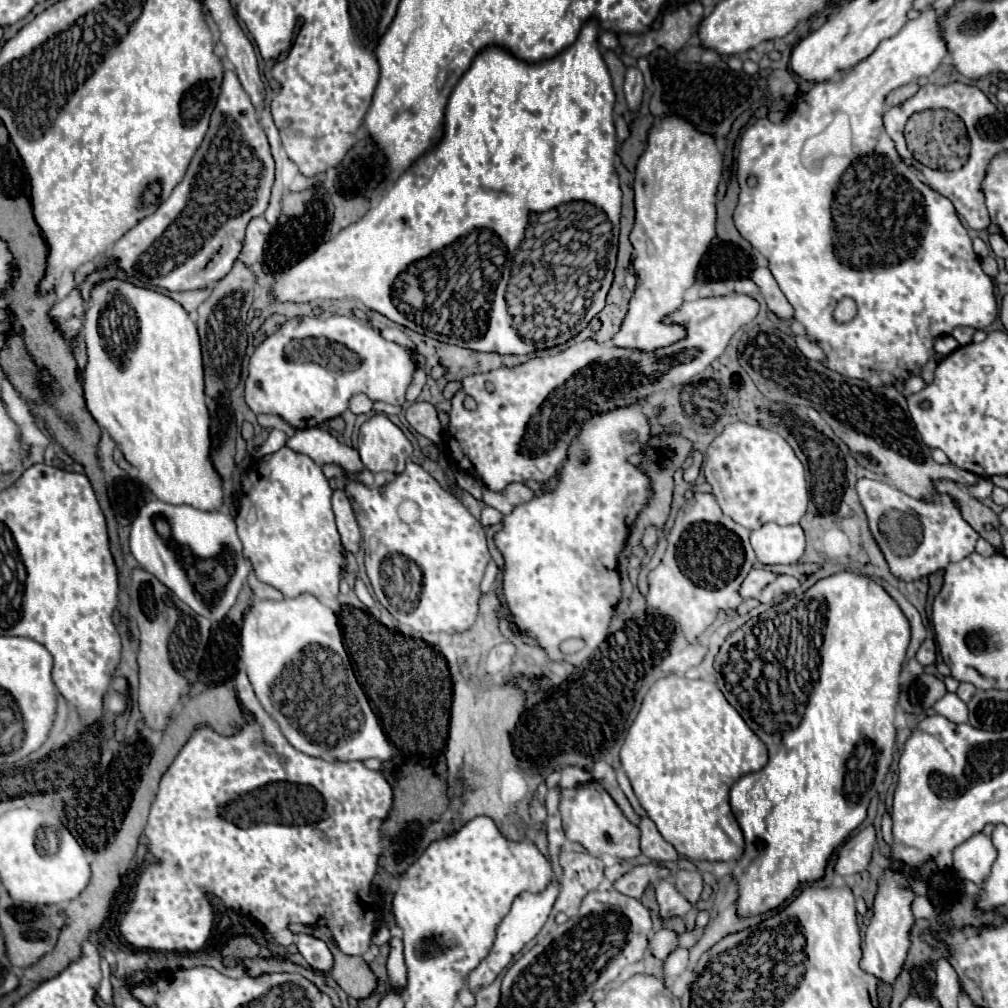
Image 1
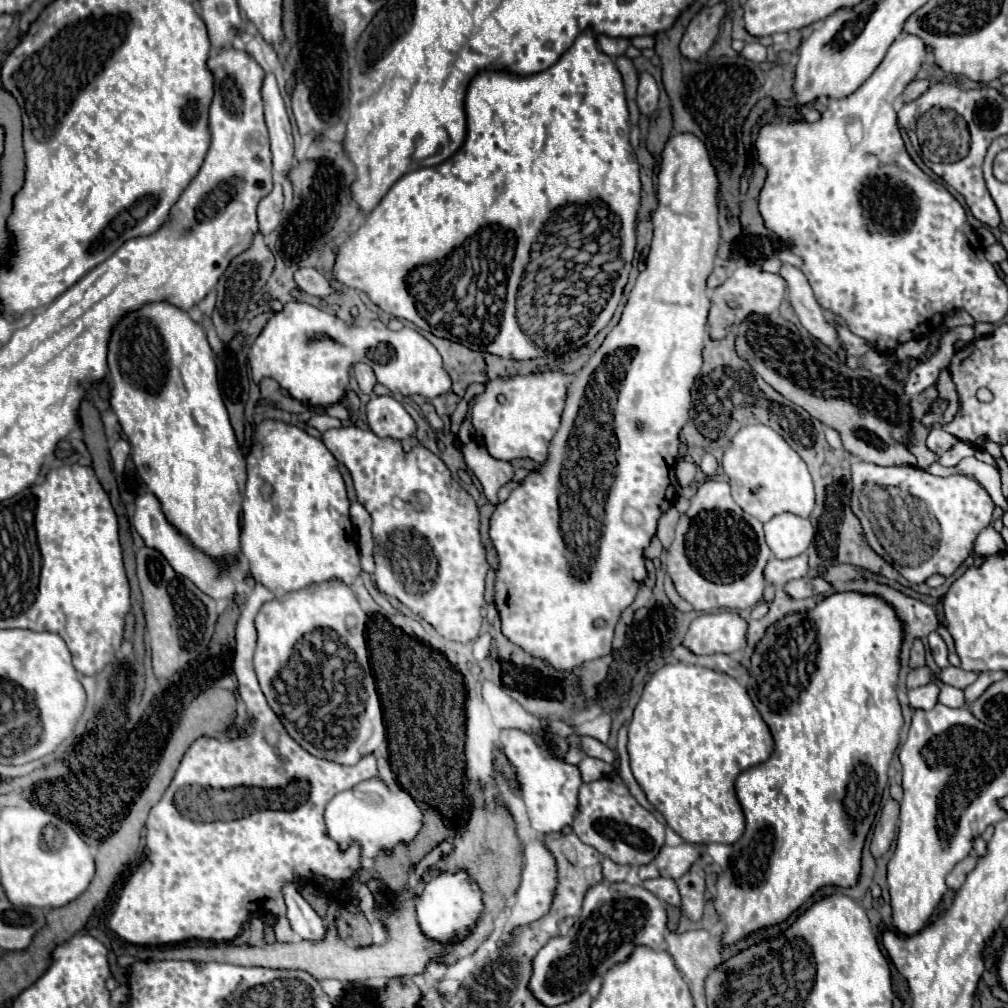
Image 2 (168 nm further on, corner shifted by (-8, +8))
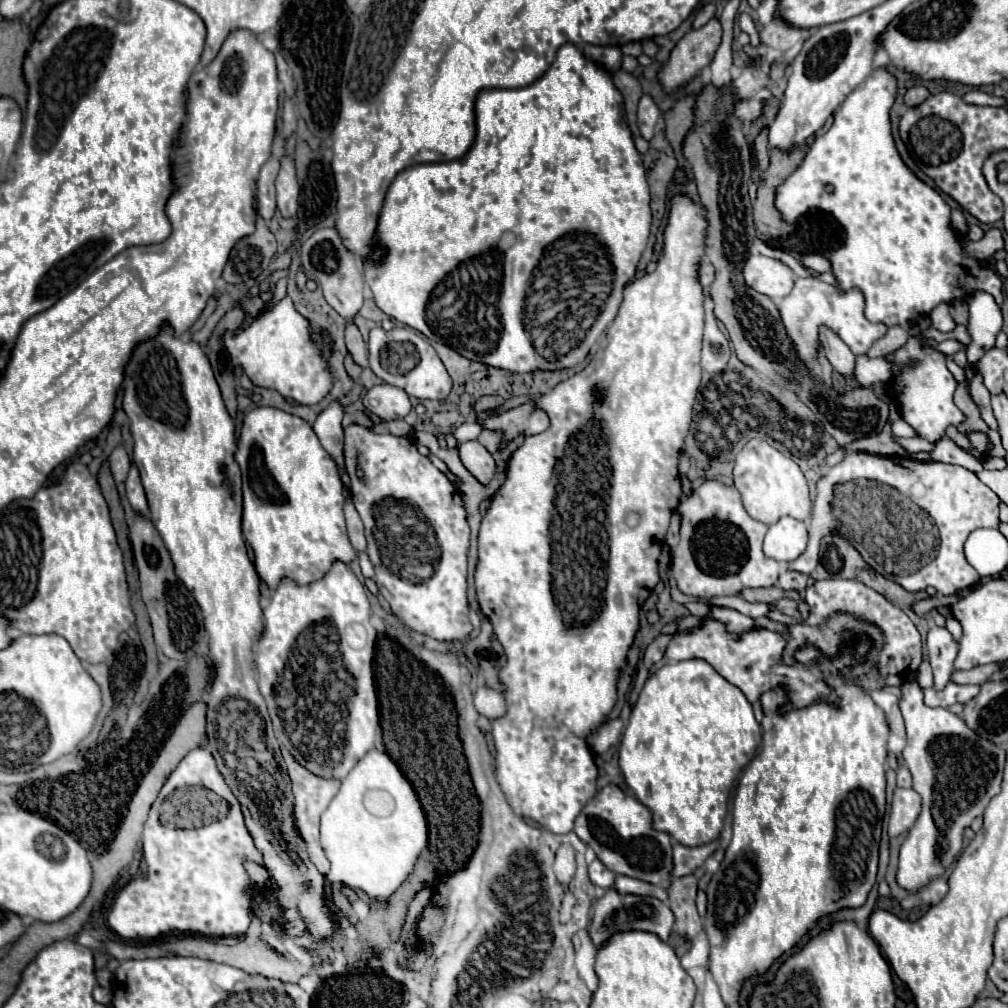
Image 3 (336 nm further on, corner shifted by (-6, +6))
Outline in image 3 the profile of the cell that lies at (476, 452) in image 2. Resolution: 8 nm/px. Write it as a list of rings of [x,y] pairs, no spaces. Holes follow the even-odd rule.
[[[469,440],[469,442],[461,442],[459,446],[459,456],[463,466],[483,484],[487,484],[493,474],[495,474],[495,460],[493,456],[477,442],[477,440]]]

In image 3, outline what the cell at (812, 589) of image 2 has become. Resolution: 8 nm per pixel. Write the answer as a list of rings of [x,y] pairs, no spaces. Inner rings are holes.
[[[831,578],[831,580],[819,580],[813,586],[809,586],[807,594],[805,594],[805,602],[809,604],[811,614],[817,622],[825,622],[827,618],[831,618],[837,612],[847,612],[847,614],[853,614],[857,620],[875,624],[883,632],[885,646],[879,652],[877,672],[881,674],[885,684],[901,686],[915,678],[915,672],[921,664],[921,636],[919,636],[915,624],[911,622],[911,618],[901,608],[897,608],[893,602],[889,602],[885,596],[881,596],[875,590],[871,590],[859,582],[853,582],[853,580]]]

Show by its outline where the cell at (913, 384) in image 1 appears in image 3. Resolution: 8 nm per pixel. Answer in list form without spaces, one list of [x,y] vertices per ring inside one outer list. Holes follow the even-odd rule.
[[[945,302],[935,306],[935,310],[931,312],[931,322],[933,322],[933,328],[943,330],[943,332],[949,332],[949,330],[955,328],[955,322],[953,322],[953,318],[949,314],[949,306]]]

